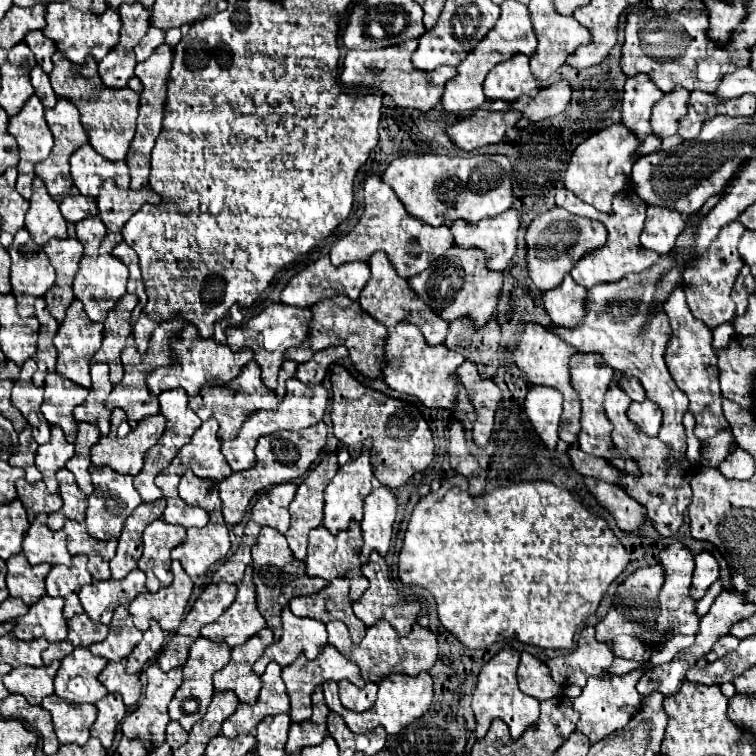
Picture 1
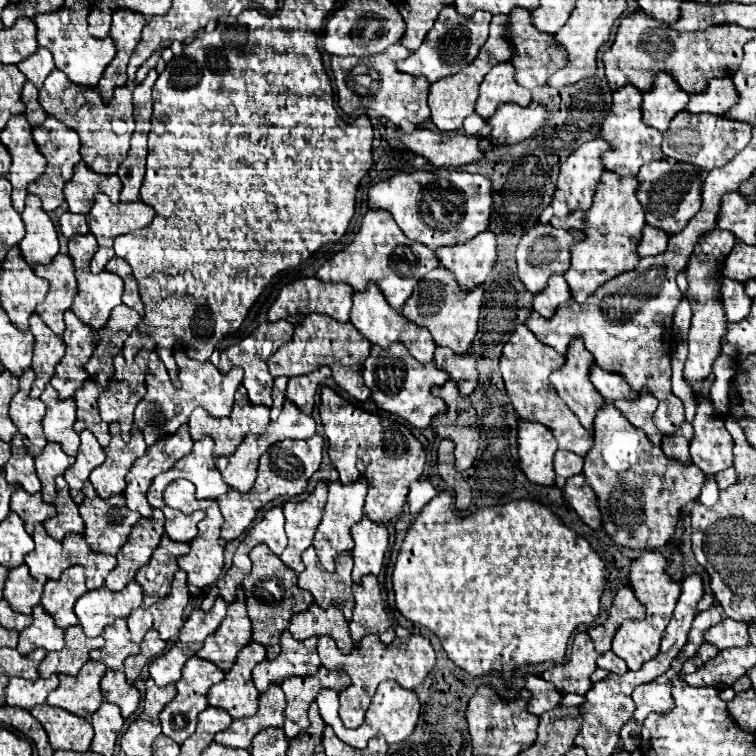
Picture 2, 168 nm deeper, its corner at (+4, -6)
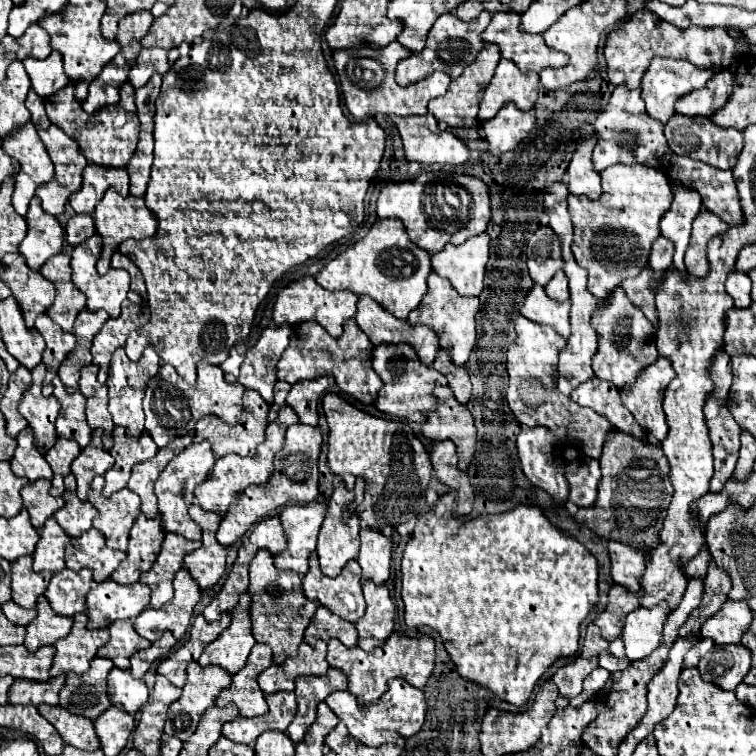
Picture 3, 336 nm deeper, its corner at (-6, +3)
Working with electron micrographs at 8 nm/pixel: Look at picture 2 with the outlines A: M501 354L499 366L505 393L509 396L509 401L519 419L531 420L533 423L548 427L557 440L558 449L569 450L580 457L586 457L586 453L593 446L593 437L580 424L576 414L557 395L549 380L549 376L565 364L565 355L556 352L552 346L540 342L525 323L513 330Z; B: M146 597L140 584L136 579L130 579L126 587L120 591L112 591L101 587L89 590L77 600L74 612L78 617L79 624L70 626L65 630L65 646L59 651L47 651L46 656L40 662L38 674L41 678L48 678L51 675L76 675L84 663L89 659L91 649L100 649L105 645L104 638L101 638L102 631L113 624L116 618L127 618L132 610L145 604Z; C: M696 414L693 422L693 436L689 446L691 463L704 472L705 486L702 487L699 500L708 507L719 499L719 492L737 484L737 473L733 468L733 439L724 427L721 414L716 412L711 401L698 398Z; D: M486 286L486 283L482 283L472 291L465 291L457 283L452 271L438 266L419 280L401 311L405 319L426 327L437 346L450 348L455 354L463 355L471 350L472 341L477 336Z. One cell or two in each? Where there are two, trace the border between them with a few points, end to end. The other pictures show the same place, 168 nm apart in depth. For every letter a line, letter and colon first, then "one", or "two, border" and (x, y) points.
A: one
B: two, border (79, 623), (85, 635), (90, 637), (100, 636)
C: two, border (732, 466), (729, 465), (721, 469), (713, 476), (713, 480), (720, 491)
D: one

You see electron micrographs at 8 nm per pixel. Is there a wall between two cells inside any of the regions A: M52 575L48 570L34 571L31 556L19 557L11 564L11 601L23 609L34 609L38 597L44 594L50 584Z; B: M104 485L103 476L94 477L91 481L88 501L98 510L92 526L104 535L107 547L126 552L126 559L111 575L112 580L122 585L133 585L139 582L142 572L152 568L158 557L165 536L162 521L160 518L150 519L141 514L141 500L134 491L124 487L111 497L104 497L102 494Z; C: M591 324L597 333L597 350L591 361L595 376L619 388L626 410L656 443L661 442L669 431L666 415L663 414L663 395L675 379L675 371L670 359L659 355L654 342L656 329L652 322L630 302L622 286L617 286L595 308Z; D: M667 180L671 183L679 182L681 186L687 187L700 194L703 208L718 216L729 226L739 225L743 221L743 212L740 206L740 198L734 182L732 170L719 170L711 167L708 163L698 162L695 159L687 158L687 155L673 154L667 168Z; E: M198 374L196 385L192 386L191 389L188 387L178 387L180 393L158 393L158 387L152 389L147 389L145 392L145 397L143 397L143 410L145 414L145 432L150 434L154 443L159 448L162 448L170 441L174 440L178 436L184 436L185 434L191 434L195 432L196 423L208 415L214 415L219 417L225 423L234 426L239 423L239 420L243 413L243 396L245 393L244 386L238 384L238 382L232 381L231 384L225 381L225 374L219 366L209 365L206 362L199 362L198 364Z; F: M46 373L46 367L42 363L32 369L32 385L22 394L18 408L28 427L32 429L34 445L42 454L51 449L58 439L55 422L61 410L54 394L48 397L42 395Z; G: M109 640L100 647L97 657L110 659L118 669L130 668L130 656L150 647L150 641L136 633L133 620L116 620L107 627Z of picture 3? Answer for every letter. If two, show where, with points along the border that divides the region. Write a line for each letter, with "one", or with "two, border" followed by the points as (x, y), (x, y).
A: one
B: two, border (140, 513), (133, 521), (129, 530), (126, 551)
C: two, border (659, 355), (631, 382), (619, 388)
D: one
E: one
F: one
G: one

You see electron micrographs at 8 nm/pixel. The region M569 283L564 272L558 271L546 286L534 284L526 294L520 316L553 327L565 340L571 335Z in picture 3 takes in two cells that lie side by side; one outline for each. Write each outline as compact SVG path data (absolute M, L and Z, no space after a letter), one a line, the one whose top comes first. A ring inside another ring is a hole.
M562 270L555 273L550 282L544 286L544 290L546 295L554 301L562 302L569 300L570 290L566 274Z
M534 284L526 294L520 316L553 327L565 340L571 335L570 327L571 301L554 301L546 295L544 286Z

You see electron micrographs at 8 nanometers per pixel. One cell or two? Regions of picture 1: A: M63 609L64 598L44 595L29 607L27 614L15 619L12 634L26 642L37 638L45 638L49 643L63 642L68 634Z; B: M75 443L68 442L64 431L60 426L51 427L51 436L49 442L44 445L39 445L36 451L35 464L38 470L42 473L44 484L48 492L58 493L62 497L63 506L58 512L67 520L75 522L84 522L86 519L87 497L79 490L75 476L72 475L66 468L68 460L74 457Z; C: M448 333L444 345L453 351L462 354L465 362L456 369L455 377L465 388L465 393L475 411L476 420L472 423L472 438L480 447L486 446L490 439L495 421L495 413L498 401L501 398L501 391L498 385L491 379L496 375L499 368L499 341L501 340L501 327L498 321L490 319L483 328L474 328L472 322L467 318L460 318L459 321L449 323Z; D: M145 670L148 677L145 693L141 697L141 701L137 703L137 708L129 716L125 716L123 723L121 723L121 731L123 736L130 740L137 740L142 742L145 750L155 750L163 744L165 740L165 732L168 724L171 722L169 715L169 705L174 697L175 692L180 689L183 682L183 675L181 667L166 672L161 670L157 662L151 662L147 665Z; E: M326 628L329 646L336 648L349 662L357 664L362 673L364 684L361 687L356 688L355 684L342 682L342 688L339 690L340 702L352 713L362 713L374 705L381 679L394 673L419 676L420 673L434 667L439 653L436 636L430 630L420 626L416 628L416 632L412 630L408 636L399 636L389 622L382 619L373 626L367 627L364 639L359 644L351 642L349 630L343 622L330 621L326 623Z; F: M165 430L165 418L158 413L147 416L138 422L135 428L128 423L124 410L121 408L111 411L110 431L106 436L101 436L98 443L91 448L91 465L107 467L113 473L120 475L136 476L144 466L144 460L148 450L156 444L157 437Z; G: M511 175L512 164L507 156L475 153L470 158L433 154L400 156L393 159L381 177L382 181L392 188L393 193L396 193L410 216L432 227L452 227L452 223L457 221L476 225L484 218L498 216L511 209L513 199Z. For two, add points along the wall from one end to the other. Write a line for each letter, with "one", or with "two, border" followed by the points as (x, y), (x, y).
A: one
B: two, border (65, 467), (62, 467), (55, 474), (58, 484), (57, 492)
C: two, border (465, 360), (468, 359), (475, 366), (480, 377), (491, 378)
D: one
E: one
F: one
G: one

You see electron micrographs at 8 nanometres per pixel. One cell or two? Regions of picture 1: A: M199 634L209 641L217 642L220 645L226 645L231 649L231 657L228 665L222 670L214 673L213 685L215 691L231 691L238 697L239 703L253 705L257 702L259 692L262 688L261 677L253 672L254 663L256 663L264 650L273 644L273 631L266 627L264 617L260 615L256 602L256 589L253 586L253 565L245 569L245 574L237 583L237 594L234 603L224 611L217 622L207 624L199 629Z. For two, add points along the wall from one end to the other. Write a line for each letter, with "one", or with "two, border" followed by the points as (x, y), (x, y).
A: two, border (265, 627), (242, 644), (231, 649)

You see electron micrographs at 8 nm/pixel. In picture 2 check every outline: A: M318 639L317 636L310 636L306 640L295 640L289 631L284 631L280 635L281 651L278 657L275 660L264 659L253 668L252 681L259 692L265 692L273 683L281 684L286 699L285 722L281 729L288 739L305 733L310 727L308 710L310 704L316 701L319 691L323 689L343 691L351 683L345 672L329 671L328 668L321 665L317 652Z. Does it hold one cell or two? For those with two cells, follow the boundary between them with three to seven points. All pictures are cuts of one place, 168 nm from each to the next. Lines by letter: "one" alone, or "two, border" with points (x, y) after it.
A: two, border (320, 664), (311, 675), (292, 675), (286, 677), (281, 682), (281, 685)

